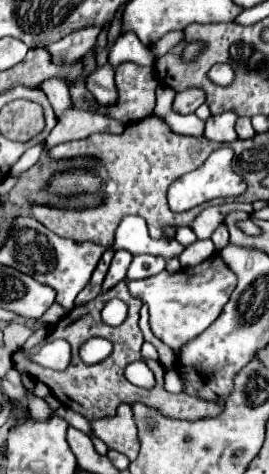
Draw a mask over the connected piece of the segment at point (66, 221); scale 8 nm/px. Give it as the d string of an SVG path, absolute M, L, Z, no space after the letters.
M143 119L137 123L127 125L121 135L111 133L93 133L87 139L67 141L51 149L51 157L77 157L77 155L93 155L99 157L109 177L117 183L117 191L107 197L107 201L99 207L85 209L85 211L63 211L63 209L49 209L49 207L33 207L33 217L43 223L47 229L57 233L59 237L69 237L73 241L91 241L103 247L113 247L115 229L125 215L139 215L147 221L149 235L153 239L163 239L165 227L179 227L191 225L191 217L195 219L206 207L206 203L194 207L191 211L171 213L167 205L167 187L173 179L185 175L187 171L197 169L219 145L209 141L207 137L185 137L173 133L165 121L161 119Z

